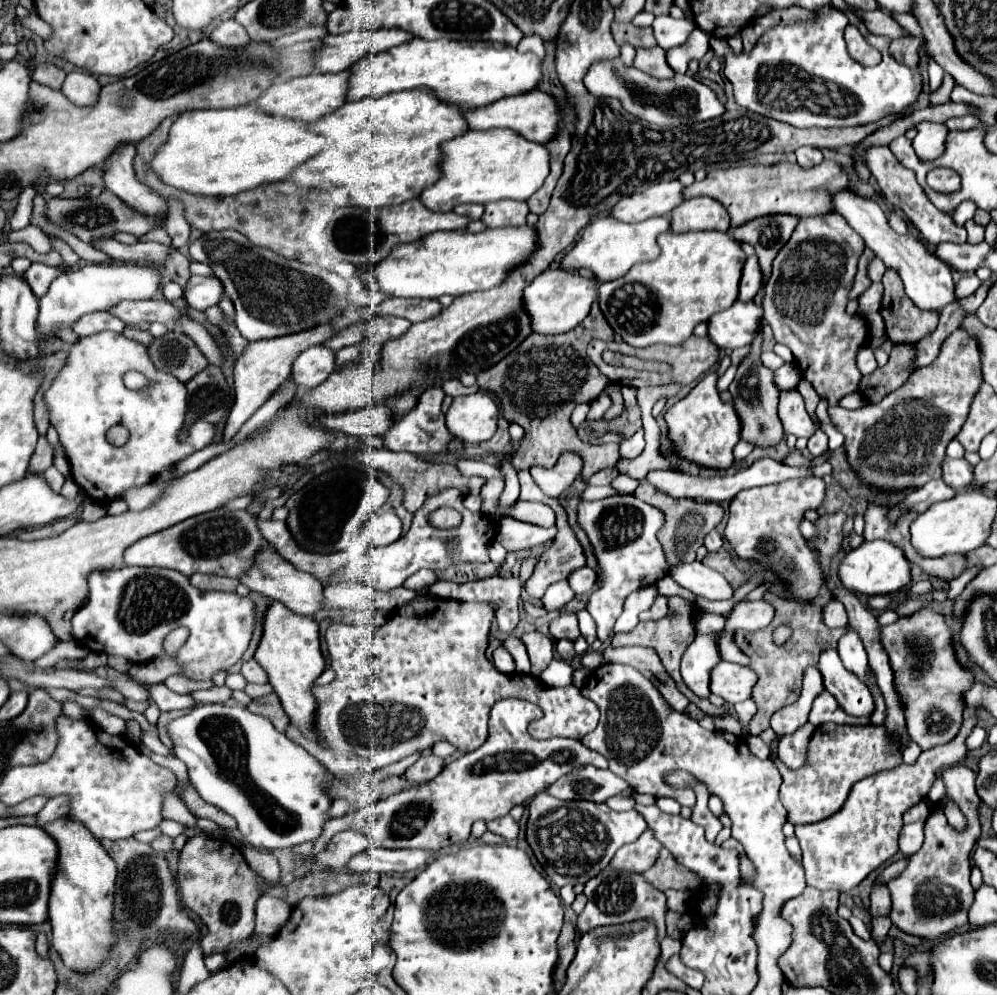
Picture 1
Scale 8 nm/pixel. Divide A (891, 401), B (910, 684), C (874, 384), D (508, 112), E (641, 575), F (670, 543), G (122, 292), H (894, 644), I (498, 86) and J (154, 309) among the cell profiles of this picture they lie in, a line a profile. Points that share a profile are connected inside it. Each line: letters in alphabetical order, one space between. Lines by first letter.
A
B H
C
D
E
F
G
I
J

